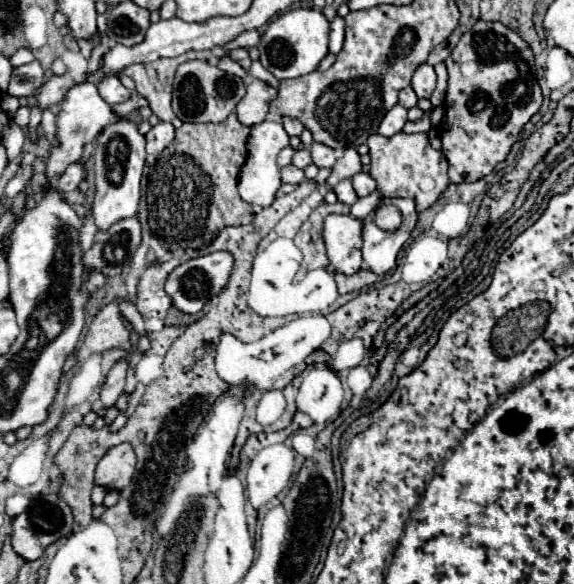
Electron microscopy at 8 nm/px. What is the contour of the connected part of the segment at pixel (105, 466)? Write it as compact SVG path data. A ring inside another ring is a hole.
M125 442L125 444L113 446L97 464L95 484L123 490L135 474L135 464L137 464L137 454L133 452L131 444Z

